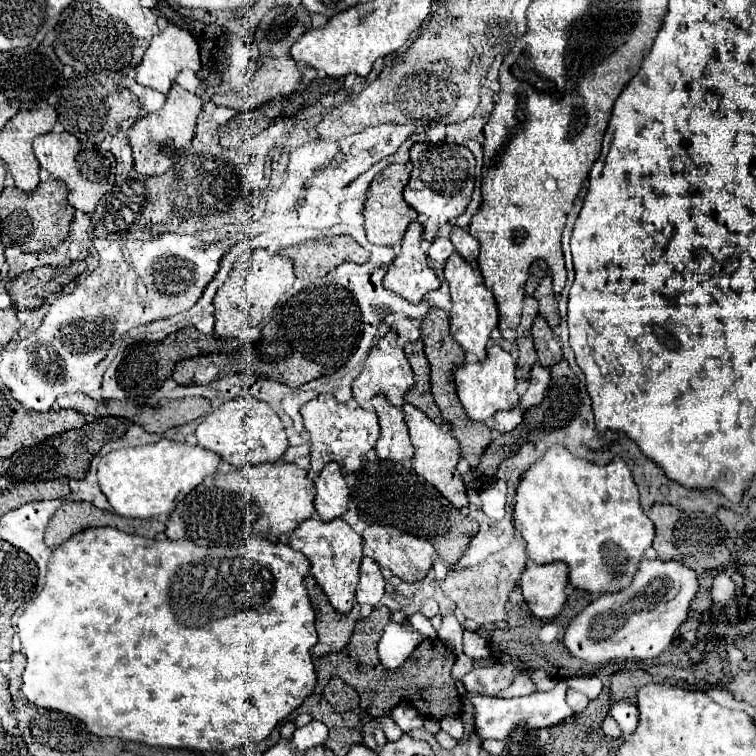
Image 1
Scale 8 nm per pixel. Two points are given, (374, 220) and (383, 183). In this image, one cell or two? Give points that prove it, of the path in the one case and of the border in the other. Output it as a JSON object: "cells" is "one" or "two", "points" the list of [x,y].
{"cells":"one","points":[[372,216]]}

